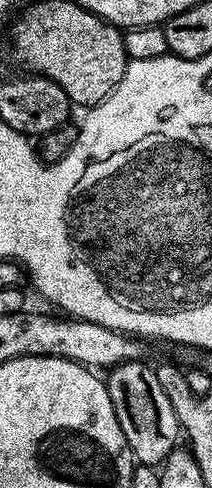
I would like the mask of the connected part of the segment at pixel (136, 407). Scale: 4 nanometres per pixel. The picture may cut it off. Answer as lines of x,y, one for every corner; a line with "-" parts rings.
140,361
137,363
122,363
116,367
110,368
109,374
111,376
106,376
105,382
107,384
107,392
109,397
113,401
113,409
117,413
117,421
121,425
121,433
125,433
125,441
129,441
129,449
134,453
136,460
143,465
159,465
162,464
163,460
171,454
172,451
176,450
177,444
175,443
178,439
181,439
181,428
179,426
179,419
173,413
173,405
169,405
169,397
165,397
165,393
161,389
161,385
157,382
157,377
155,376
155,367
149,365
146,367
146,362

